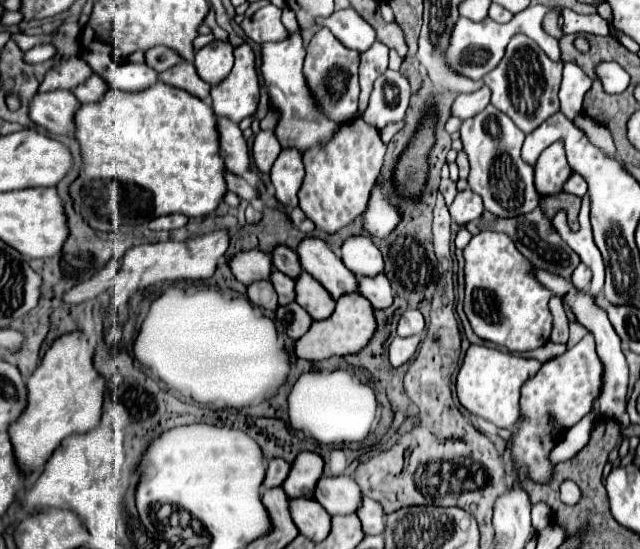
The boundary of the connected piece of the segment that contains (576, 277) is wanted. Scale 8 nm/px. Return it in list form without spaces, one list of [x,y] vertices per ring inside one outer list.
[[[581,262],[581,264],[575,268],[575,272],[573,272],[573,276],[571,276],[571,282],[573,282],[573,286],[575,286],[577,290],[585,290],[585,288],[589,286],[589,282],[591,282],[591,270]]]

